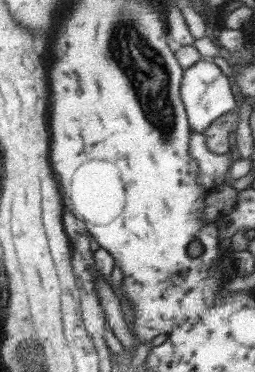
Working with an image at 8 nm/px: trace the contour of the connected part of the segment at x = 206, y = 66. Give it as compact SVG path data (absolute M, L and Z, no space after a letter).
M202 59L188 69L185 69L184 79L182 80L181 97L186 111L189 115L191 128L196 133L204 134L210 125L214 124L222 116L229 115L238 109L239 103L236 102L230 79L226 73L210 59Z

